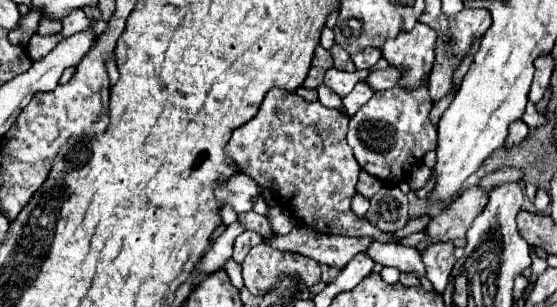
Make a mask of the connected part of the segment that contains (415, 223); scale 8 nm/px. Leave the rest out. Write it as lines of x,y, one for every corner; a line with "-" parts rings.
414,218
414,220
408,220
408,224
402,228
402,232
396,232
396,236
408,236
412,232
418,232
418,230
424,230
428,224
428,218

